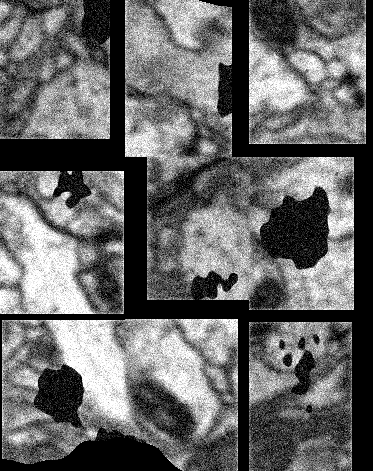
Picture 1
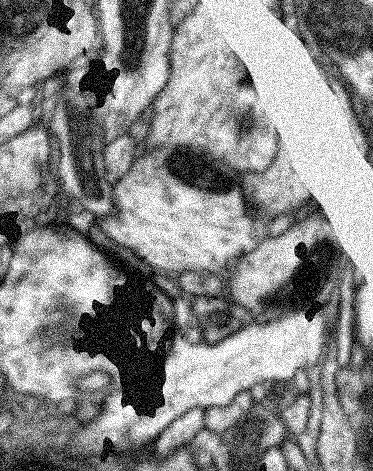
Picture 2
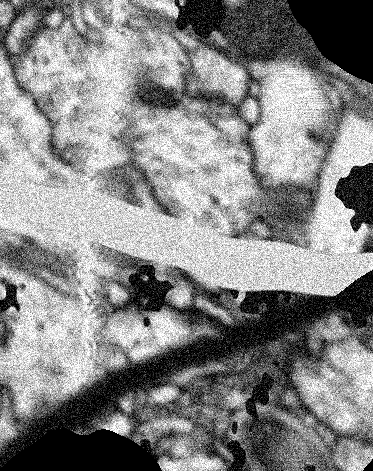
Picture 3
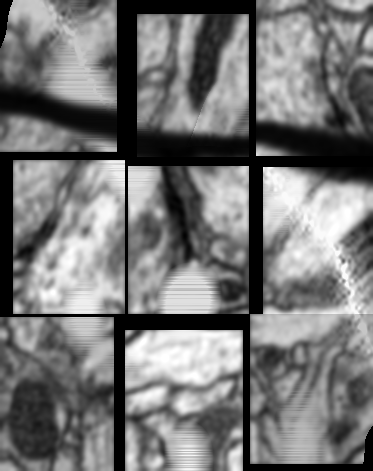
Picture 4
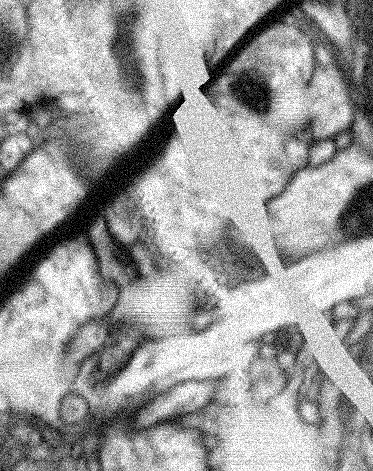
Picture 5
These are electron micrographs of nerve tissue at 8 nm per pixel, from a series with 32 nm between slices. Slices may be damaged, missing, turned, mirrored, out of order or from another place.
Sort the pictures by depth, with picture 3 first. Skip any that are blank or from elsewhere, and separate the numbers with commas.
3, 5, 1, 4, 2

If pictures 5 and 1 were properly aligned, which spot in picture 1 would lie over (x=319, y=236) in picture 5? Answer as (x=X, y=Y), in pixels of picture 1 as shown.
(x=139, y=366)

